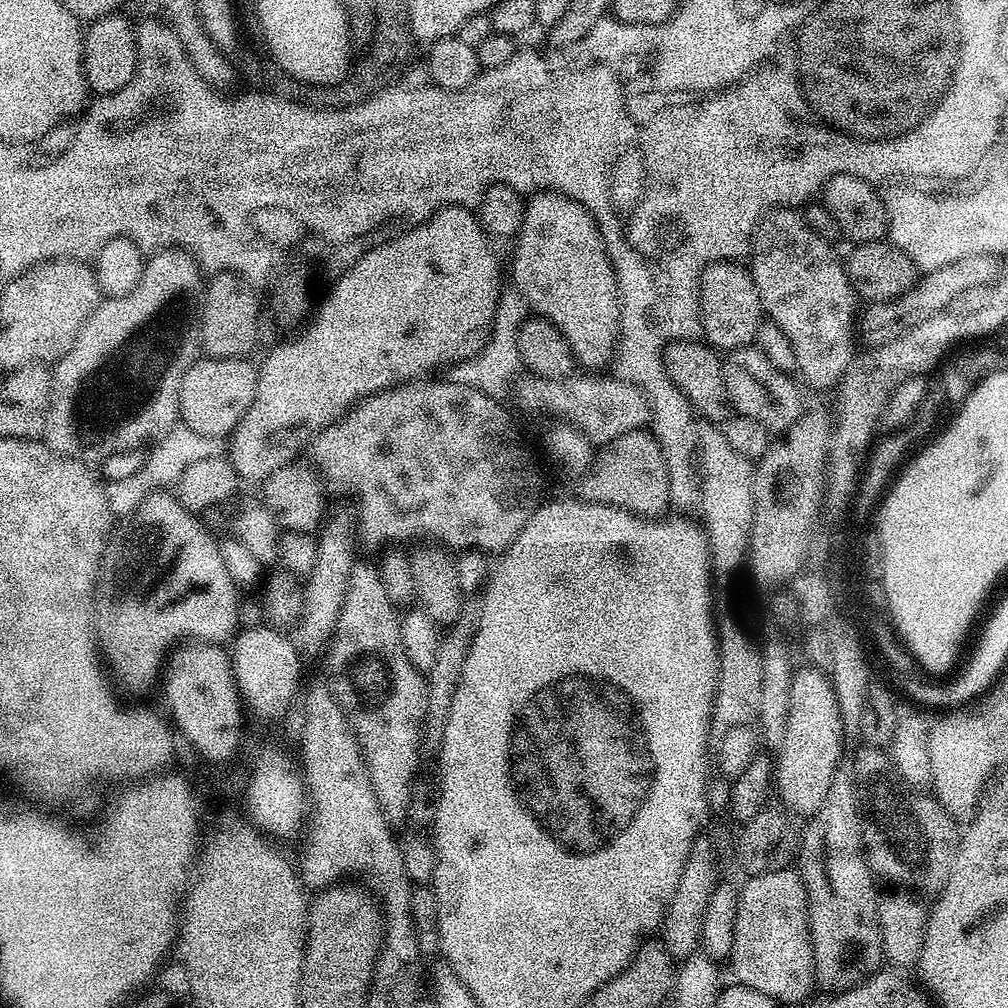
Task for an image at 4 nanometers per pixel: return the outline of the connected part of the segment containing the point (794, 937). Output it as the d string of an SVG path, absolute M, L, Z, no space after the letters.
M795 867L779 868L773 872L763 872L757 876L748 876L745 884L739 885L738 910L734 926L734 942L730 965L735 983L751 986L762 994L770 994L781 1005L796 1004L811 994L816 984L816 963L812 939L808 929L808 899L804 889L804 880Z

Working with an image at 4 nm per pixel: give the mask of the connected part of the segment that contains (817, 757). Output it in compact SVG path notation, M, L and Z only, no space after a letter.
M804 666L801 672L799 669L793 675L790 686L790 714L786 718L786 734L778 749L780 757L777 755L774 760L774 792L780 795L781 802L785 804L783 807L789 813L797 812L803 818L808 818L822 806L822 802L826 802L826 790L830 790L830 782L842 764L840 740L843 736L844 721L840 718L838 698L832 689L831 679L811 666Z

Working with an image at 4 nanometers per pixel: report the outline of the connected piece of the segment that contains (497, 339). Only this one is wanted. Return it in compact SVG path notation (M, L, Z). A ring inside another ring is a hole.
M515 290L505 291L496 306L496 318L490 329L490 335L484 341L484 347L469 360L461 360L451 365L451 383L468 384L487 396L504 398L507 392L509 395L510 385L518 374L516 333L522 330L522 326L529 319L530 309L528 303L524 301L524 295Z

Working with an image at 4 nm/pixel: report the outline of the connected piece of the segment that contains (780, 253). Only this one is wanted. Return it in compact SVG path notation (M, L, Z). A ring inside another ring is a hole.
M781 206L771 209L756 225L756 231L752 233L750 253L752 281L758 290L763 315L775 324L777 332L790 338L794 346L799 379L812 388L829 388L829 390L839 385L844 371L852 364L858 352L857 341L854 339L854 325L858 320L858 307L856 308L858 297L848 280L845 261L841 257L839 260L832 248L835 247L829 241L814 234L814 230L810 230L810 226L799 211Z

